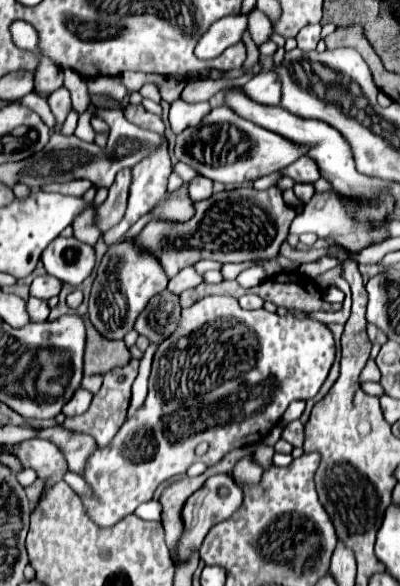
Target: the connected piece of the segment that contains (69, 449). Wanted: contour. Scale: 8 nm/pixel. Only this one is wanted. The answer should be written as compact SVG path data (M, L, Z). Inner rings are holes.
M61 425L47 427L47 429L23 429L21 433L23 433L23 437L17 437L17 441L39 437L39 439L47 439L47 441L55 443L57 447L61 447L67 457L69 471L73 471L81 477L83 477L83 469L85 469L87 459L97 449L97 443L95 443L95 439L91 439L91 435L65 431Z

